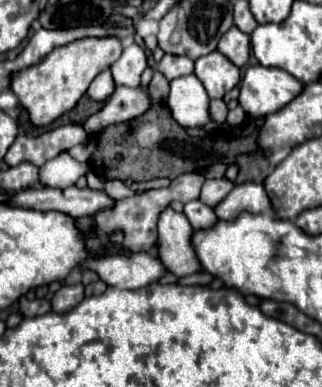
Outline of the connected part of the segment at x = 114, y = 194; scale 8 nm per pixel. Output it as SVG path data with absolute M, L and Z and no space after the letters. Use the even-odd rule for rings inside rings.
M107 180L107 182L105 182L105 192L107 192L113 200L123 200L123 198L135 194L135 192L131 192L131 190L127 188L127 184L121 182L121 180Z

